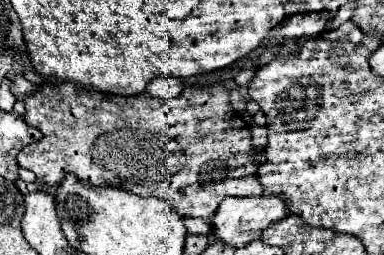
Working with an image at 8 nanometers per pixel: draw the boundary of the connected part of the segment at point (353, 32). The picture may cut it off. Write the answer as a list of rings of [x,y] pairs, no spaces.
[[[345,21],[337,29],[325,31],[321,37],[331,39],[331,41],[351,41],[351,43],[359,43],[363,39],[363,31],[353,21]]]

